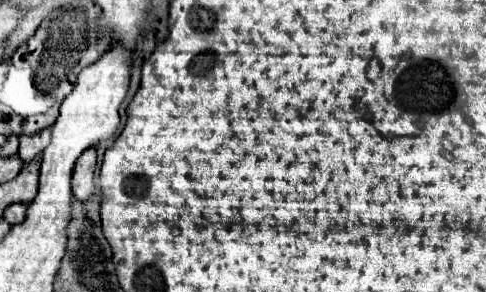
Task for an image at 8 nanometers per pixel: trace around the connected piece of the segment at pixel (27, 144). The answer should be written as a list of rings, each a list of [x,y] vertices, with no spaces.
[[[45,128],[35,136],[19,136],[19,158],[23,160],[23,164],[29,164],[37,154],[41,154],[49,144],[49,138],[51,128]]]

